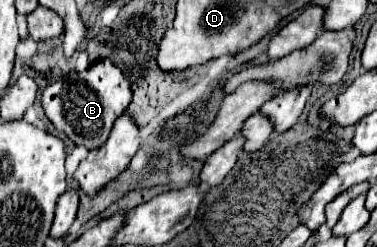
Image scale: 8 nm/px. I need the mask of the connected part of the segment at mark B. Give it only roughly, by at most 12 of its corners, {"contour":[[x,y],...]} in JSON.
{"contour":[[111,60],[47,86],[59,132],[97,150],[131,104]]}

